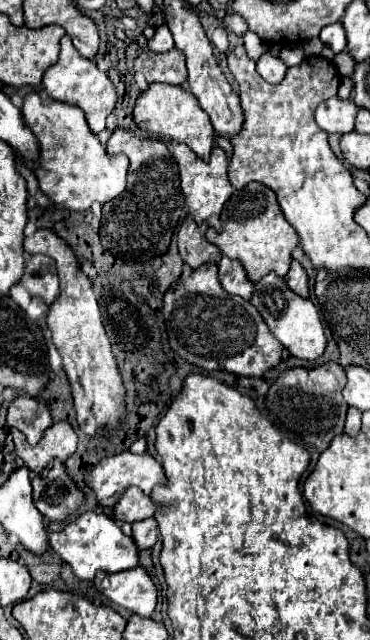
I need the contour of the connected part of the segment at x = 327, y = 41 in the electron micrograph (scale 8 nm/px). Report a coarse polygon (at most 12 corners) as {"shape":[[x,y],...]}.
{"shape":[[340,22],[322,28],[320,40],[334,54],[346,48]]}

